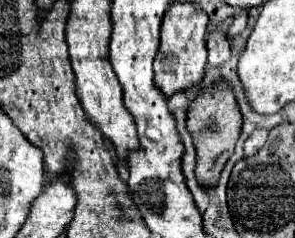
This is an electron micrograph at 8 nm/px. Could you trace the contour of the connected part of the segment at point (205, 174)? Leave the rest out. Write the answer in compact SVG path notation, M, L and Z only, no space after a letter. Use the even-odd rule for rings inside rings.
M218 85L210 91L206 91L204 95L196 97L188 109L188 117L186 117L186 127L192 135L192 143L196 149L196 181L198 185L210 189L214 185L218 185L218 177L226 165L226 161L232 157L234 153L234 145L240 137L240 129L242 129L242 115L240 109L236 105L234 93L230 91L228 85Z

